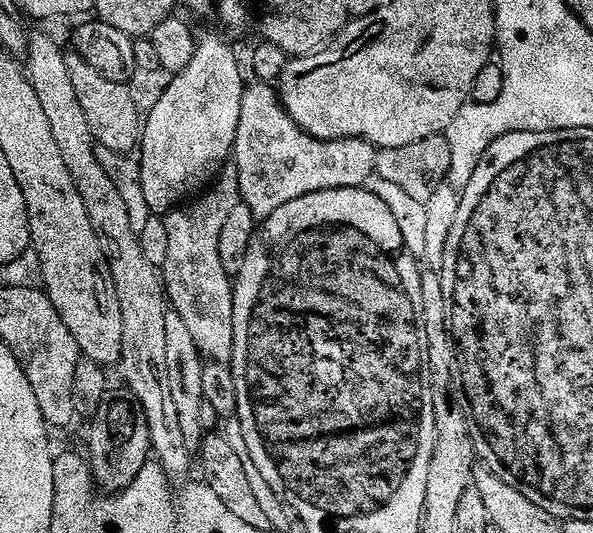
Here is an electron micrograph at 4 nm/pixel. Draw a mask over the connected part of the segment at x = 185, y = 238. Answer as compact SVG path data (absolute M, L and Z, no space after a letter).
M228 162L214 183L194 203L180 206L166 217L167 257L163 260L163 268L161 264L165 295L181 322L185 322L189 334L193 334L193 342L197 342L199 351L204 354L230 354L233 350L235 289L219 253L219 239L238 208L241 208L239 179L234 163Z

